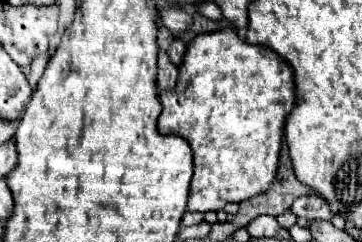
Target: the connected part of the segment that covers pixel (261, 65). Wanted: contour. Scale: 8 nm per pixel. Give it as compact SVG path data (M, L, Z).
M231 28L199 34L191 44L187 44L175 90L161 90L159 102L163 106L157 124L159 134L181 136L193 150L195 172L187 202L189 212L221 210L227 202L243 202L245 198L263 194L269 188L277 174L285 118L295 106L293 72L273 50L247 44Z

